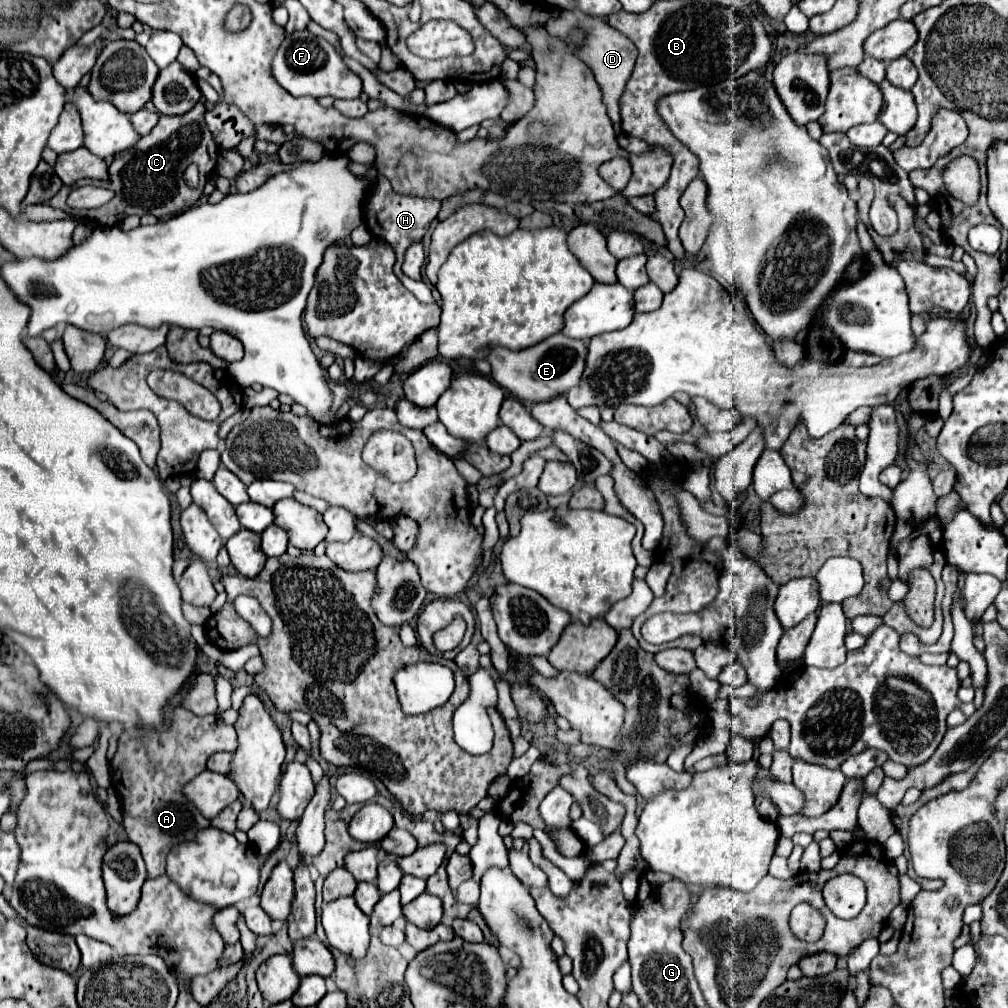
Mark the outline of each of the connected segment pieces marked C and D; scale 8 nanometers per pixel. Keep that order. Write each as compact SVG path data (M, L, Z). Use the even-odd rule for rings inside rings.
M200 100L190 112L182 116L160 116L160 122L148 136L140 138L134 148L114 156L114 162L108 168L108 180L98 182L102 188L114 190L114 200L96 210L88 210L84 216L100 226L116 226L130 214L152 214L160 220L176 216L182 210L194 206L202 198L206 178L214 172L218 160L218 146L206 128L204 112L206 106ZM190 162L198 164L200 168L200 186L196 190L190 190L182 184L182 172Z
M562 12L560 18L552 20L548 24L548 30L554 34L554 36L560 36L560 38L566 38L568 32L572 28L582 28L586 32L586 40L582 42L582 46L574 52L578 54L578 58L588 64L588 68L594 72L596 76L596 82L602 90L602 100L604 100L604 106L608 108L608 116L612 122L620 122L620 108L618 108L618 98L622 96L624 92L624 86L630 78L630 72L634 70L634 62L636 62L636 46L624 36L620 34L618 30L610 28L610 24L602 18L594 18L594 16L586 16L584 12Z

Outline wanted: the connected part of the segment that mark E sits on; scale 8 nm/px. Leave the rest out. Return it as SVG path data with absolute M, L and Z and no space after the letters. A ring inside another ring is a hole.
M558 332L526 350L514 352L508 348L494 348L488 356L488 362L492 366L492 378L512 396L526 402L544 402L562 396L570 388L580 384L586 366L586 352L588 346L584 340L568 338L562 332Z

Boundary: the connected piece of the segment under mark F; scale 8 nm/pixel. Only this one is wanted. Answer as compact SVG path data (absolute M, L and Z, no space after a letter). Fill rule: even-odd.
M308 30L294 32L284 38L272 62L272 72L282 88L294 96L332 96L332 98L358 98L362 94L362 80L342 62L336 48Z

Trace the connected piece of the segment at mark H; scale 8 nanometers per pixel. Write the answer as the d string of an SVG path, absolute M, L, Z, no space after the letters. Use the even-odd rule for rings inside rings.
M380 176L368 202L366 202L366 226L380 238L384 238L388 244L392 244L394 252L396 252L396 264L394 264L394 274L398 276L398 280L404 284L404 288L408 288L420 302L434 302L430 286L426 286L424 282L416 282L404 276L404 272L400 270L402 262L404 262L404 252L408 246L412 246L414 242L420 242L422 236L426 234L430 222L436 218L436 214L440 212L440 202L438 200L430 200L430 198L410 198L410 196L400 196L390 188L390 182Z

